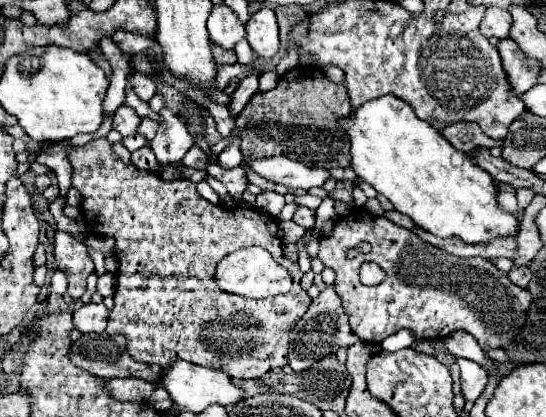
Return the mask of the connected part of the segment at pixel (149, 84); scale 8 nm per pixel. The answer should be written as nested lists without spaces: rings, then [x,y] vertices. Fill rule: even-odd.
[[[136,73],[132,77],[132,87],[134,87],[134,93],[144,101],[148,101],[152,97],[152,93],[156,93],[156,83],[154,83],[152,75],[148,75],[148,73]]]

